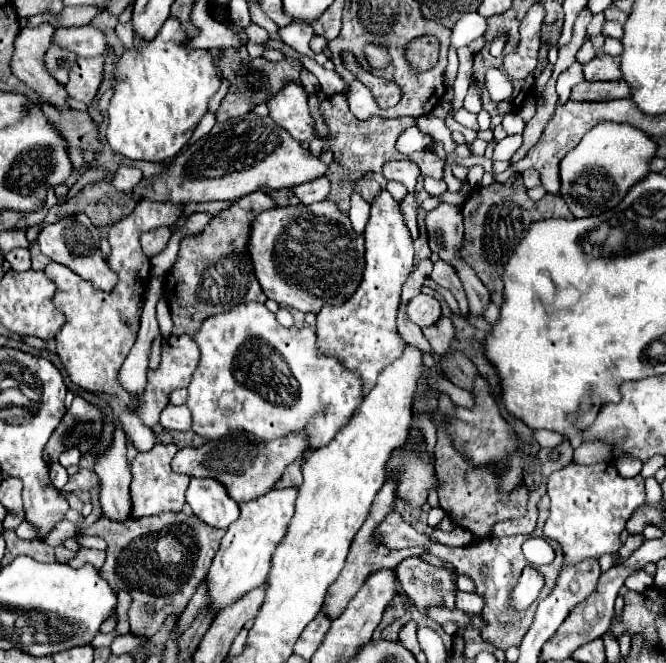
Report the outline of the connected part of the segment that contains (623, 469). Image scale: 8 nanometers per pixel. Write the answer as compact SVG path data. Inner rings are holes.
M624 455L624 457L618 457L616 459L616 469L622 477L632 477L632 475L638 475L640 469L642 469L642 461L632 457L632 455Z

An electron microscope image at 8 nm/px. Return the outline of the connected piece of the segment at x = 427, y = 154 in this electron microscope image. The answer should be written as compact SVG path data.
M430 149L414 153L414 157L410 157L416 161L416 165L420 167L422 177L434 177L434 179L442 179L442 169L444 169L444 161L440 161Z

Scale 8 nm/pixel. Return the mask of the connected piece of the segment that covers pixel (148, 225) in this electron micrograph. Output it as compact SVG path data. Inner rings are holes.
M138 201L136 209L128 217L116 221L110 227L112 253L108 257L108 263L120 275L120 283L112 293L94 291L84 279L80 279L76 273L60 263L50 263L44 269L48 279L56 281L56 307L66 315L66 325L56 335L56 353L68 377L84 391L112 393L128 403L128 393L124 393L124 389L116 385L116 373L124 363L128 349L132 347L132 333L138 333L142 295L150 279L150 259L144 257L140 249L140 233L158 227L170 227L180 217L182 209L182 203L176 205L172 201Z

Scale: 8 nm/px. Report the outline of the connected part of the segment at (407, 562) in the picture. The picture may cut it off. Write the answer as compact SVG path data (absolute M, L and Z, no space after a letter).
M408 557L396 565L396 577L418 611L424 613L424 605L454 607L456 583L446 569L432 567L420 557Z

